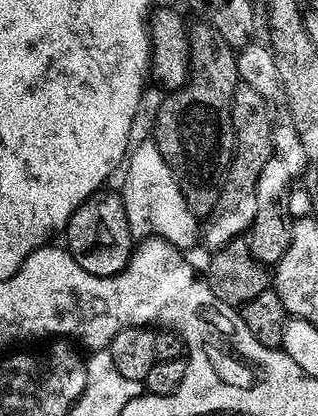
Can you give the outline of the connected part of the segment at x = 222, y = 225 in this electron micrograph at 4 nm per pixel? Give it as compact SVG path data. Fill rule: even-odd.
M238 83L235 87L235 95L231 99L231 123L237 145L233 149L233 158L229 164L229 172L225 179L225 185L221 188L221 198L209 214L203 225L203 245L209 251L216 251L225 246L228 241L248 234L253 227L255 219L255 187L259 183L259 175L267 163L267 159L275 156L273 147L273 135L275 132L275 120L271 114L271 107L255 91L255 87Z

